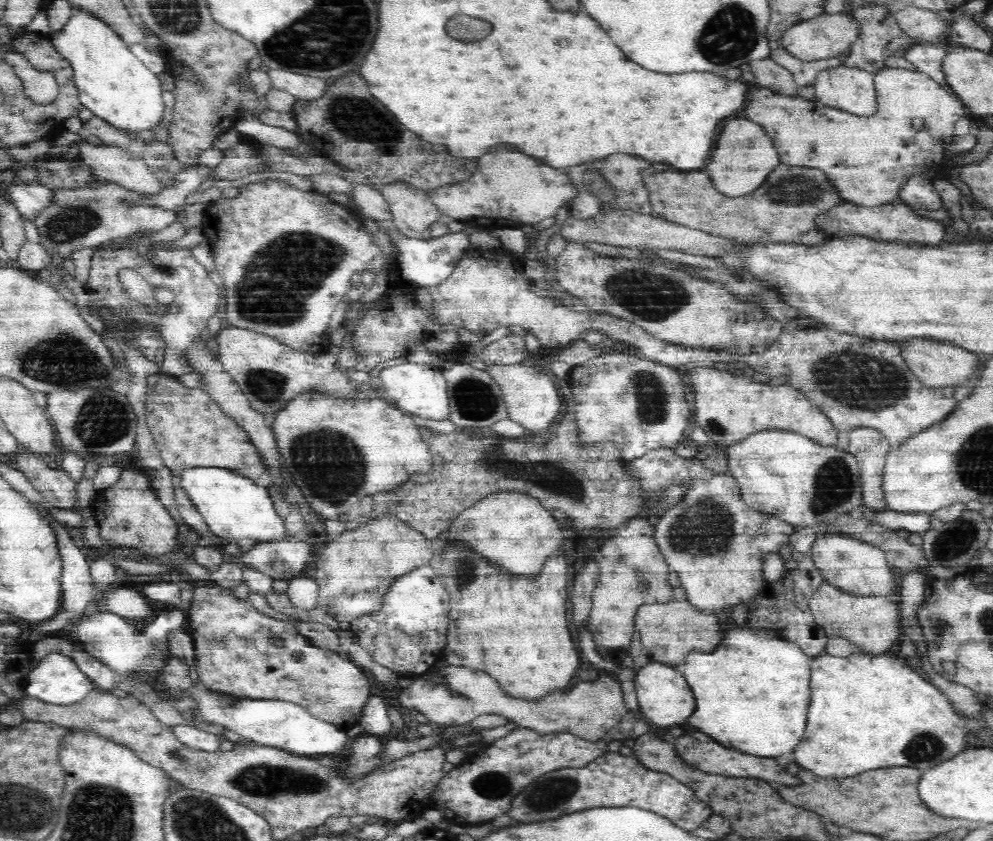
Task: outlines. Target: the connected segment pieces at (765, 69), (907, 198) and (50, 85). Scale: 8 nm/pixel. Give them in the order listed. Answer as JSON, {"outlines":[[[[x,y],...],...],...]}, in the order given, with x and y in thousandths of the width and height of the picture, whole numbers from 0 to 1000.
{"outlines":[[[[774,67],[757,71],[754,83],[759,87],[760,100],[767,105],[791,115],[804,115],[806,101],[802,100],[796,83]]],[[[928,208],[915,212],[906,228],[905,239],[935,250],[945,250],[950,245],[949,235],[941,225],[941,220],[935,218]]],[[[10,63],[7,73],[14,77],[17,92],[22,99],[23,108],[38,124],[50,122],[59,107],[56,96],[45,86],[38,86],[32,77],[16,63]]]]}

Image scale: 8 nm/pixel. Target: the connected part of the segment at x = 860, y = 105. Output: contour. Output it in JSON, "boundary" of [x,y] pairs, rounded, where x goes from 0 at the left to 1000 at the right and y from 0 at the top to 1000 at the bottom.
{"boundary":[[[845,80],[824,87],[819,102],[829,125],[874,139],[883,131],[881,87],[866,81]]]}

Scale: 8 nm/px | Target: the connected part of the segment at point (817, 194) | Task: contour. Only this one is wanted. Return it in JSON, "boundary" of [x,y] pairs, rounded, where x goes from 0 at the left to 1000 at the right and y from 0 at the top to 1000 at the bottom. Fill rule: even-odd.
{"boundary":[[[785,195],[779,207],[775,207],[771,219],[767,219],[759,231],[751,231],[745,235],[733,235],[717,226],[717,233],[721,233],[717,247],[715,243],[711,245],[711,238],[705,238],[705,231],[707,235],[715,233],[713,224],[717,221],[715,212],[709,205],[663,205],[655,200],[645,202],[645,207],[649,212],[648,216],[651,216],[654,240],[661,256],[675,264],[685,264],[717,278],[759,290],[803,288],[806,279],[821,271],[822,254],[848,239],[838,220],[832,215],[828,203],[807,197]],[[685,224],[691,224],[691,228]],[[697,231],[703,231],[703,243],[695,243]]]}

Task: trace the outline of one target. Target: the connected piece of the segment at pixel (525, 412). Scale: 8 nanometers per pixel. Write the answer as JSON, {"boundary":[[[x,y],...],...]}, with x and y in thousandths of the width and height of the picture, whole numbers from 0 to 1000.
{"boundary":[[[493,432],[490,433],[489,441],[505,461],[514,498],[524,502],[534,511],[540,511],[541,517],[548,514],[558,502],[566,478],[564,465],[560,463],[552,445],[542,442],[539,435],[530,435],[526,432]]]}

